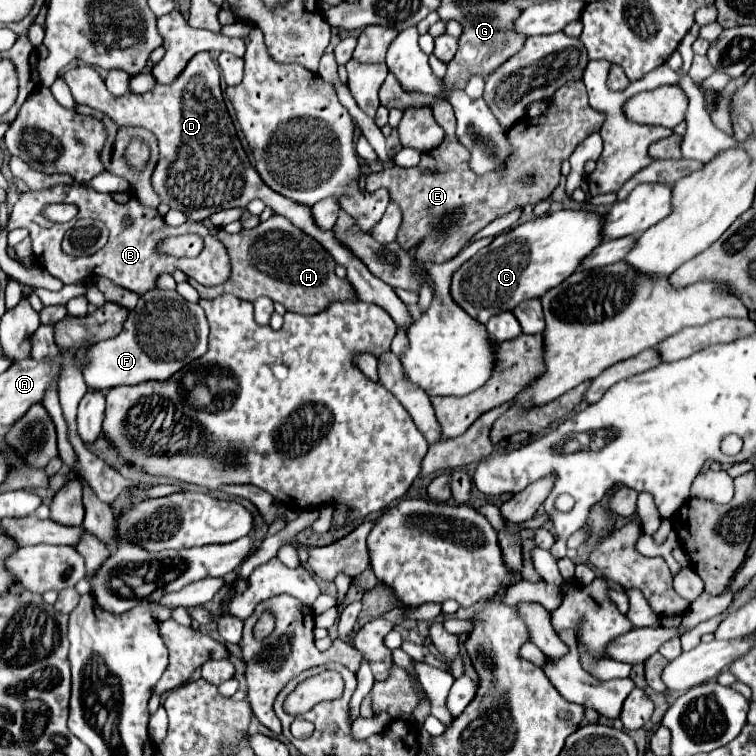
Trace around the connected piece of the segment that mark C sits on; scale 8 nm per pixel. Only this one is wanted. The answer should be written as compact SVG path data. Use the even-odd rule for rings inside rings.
M562 209L520 223L480 249L452 277L452 299L474 319L486 323L492 315L512 311L518 303L540 297L570 277L604 241L602 221L594 211Z

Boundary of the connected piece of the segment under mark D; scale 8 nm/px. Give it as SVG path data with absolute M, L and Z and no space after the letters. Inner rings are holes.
M196 53L186 65L184 73L172 85L156 85L154 91L142 95L124 95L124 97L110 95L104 85L104 79L98 75L98 71L94 71L88 65L74 67L60 77L70 87L76 103L102 111L118 127L138 125L156 135L160 157L154 167L150 183L160 201L166 203L170 209L182 211L188 217L188 221L190 219L200 221L208 219L218 211L232 207L246 207L252 199L262 199L274 213L290 219L292 225L302 229L306 235L314 237L334 257L336 263L346 267L348 281L356 289L360 301L382 307L398 327L408 331L414 319L408 307L398 299L394 289L382 283L378 277L370 275L364 263L358 263L358 259L354 259L354 255L350 255L346 247L338 247L330 231L318 231L318 227L314 227L314 221L310 219L310 207L300 207L298 203L290 203L290 199L282 199L282 195L270 191L270 187L262 183L262 179L250 165L240 145L240 139L234 133L232 119L222 101L220 69L216 67L216 63L210 59L208 53Z

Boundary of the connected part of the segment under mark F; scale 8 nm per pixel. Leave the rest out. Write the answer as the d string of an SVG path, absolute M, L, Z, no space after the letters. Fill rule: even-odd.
M152 289L138 299L124 329L114 339L96 343L88 351L84 381L88 389L108 391L116 385L136 385L148 379L168 379L208 351L208 321L198 303L188 303L176 291Z

